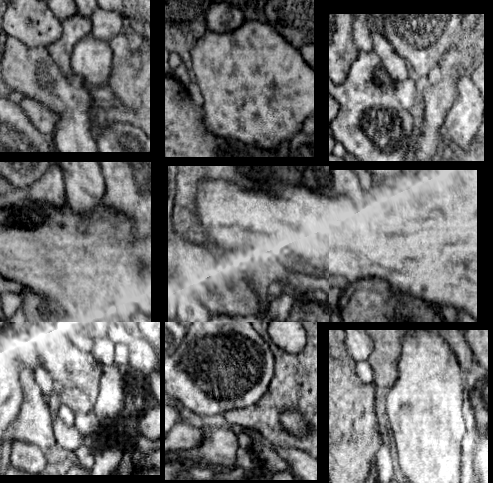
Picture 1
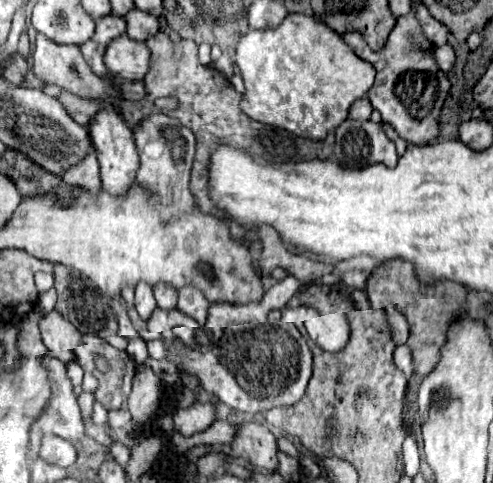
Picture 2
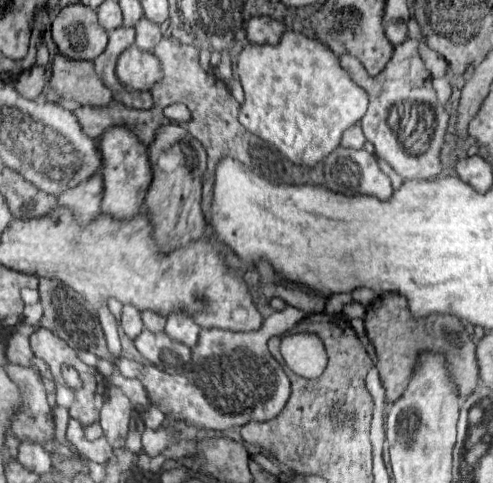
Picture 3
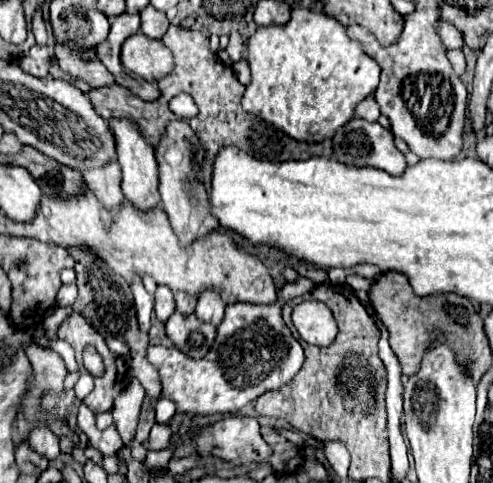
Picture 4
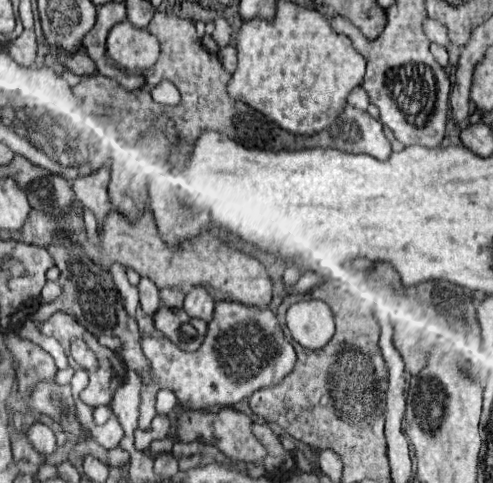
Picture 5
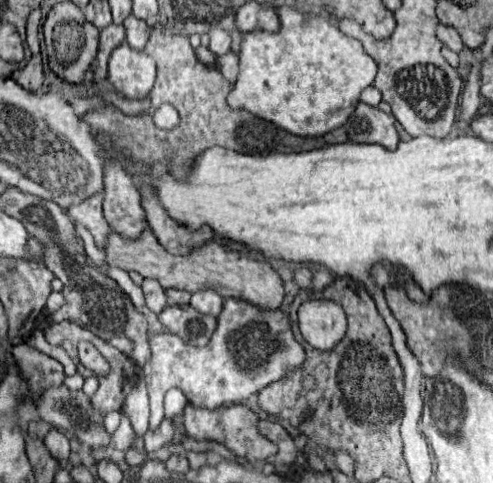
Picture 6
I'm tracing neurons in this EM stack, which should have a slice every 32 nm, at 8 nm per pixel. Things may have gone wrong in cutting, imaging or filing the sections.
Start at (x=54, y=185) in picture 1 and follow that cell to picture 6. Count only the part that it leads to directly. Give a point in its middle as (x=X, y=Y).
(x=90, y=214)

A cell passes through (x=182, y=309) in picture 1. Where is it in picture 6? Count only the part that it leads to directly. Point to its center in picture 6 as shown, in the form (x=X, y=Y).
(x=208, y=302)

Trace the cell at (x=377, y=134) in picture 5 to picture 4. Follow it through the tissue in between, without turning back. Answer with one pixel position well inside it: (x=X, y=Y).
(x=360, y=143)

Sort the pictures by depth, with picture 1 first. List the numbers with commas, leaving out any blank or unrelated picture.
1, 2, 3, 4, 5, 6

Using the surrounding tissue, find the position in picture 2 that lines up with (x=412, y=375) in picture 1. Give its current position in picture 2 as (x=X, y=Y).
(x=450, y=361)

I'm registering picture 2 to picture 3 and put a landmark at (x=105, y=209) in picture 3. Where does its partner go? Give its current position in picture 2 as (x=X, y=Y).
(x=104, y=191)

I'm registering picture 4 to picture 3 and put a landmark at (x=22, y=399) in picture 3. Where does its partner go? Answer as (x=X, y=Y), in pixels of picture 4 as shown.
(x=39, y=385)

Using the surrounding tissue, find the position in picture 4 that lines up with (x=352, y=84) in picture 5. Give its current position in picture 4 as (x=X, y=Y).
(x=365, y=92)

